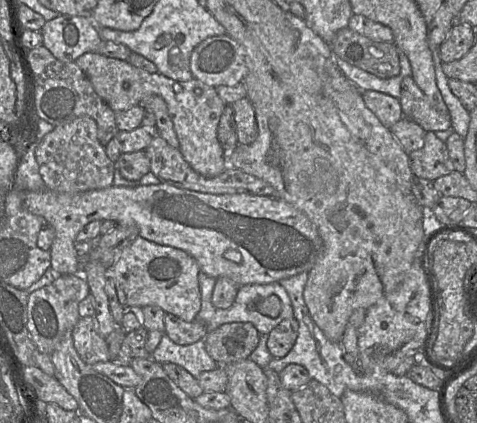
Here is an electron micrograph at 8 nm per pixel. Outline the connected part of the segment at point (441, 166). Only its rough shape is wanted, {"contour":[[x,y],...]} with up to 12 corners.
{"contour":[[432,131],[408,156],[418,178],[434,181],[455,171],[446,142]]}

